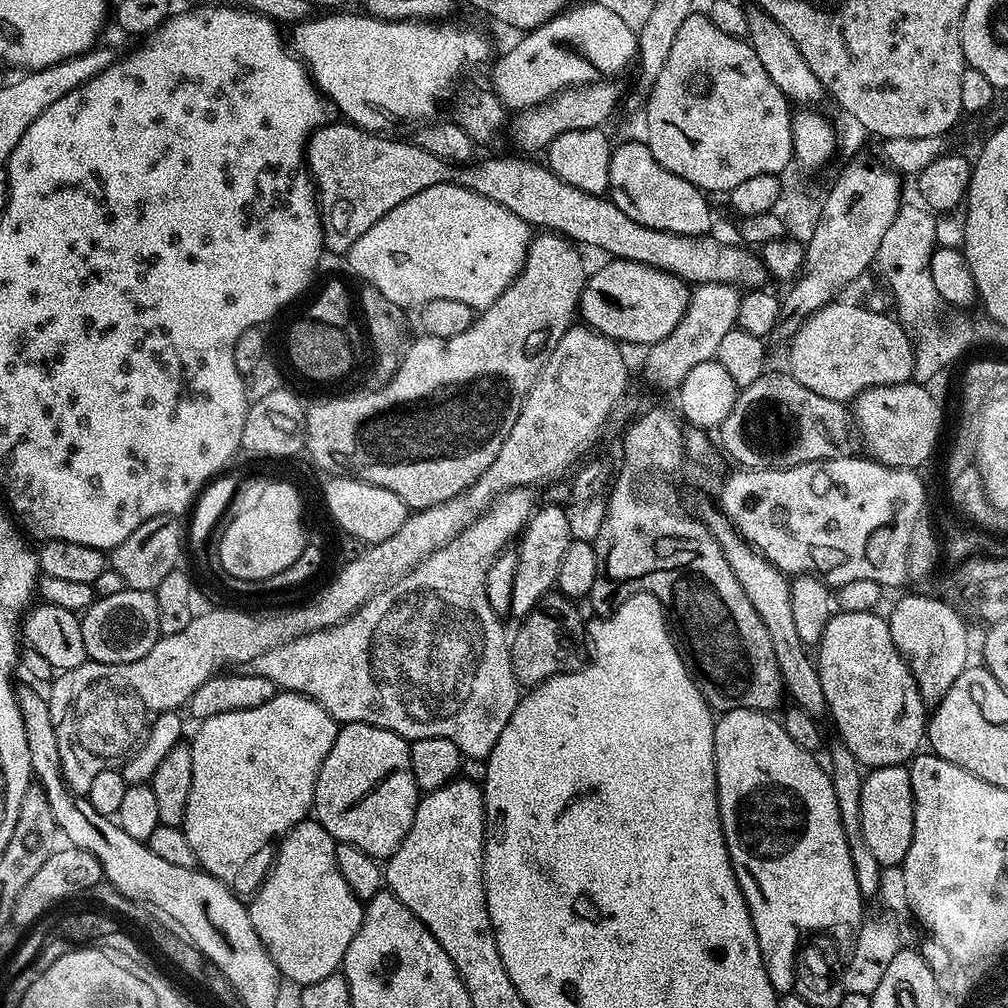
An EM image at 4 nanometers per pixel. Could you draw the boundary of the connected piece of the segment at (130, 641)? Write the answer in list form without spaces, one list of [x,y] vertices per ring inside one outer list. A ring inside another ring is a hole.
[[[123,588],[118,594],[110,594],[93,600],[80,616],[82,642],[86,642],[88,660],[97,660],[107,664],[125,664],[138,662],[150,654],[150,646],[159,640],[160,611],[155,591]]]

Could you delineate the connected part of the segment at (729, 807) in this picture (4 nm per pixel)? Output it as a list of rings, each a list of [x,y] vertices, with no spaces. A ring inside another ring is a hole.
[[[739,708],[738,710],[730,710],[723,713],[716,720],[716,729],[714,730],[714,758],[716,759],[716,797],[720,799],[720,821],[722,822],[722,830],[726,838],[726,846],[728,853],[732,859],[732,869],[736,871],[738,878],[738,886],[742,890],[742,894],[746,898],[746,906],[750,910],[750,918],[754,922],[754,934],[758,934],[758,946],[762,954],[762,962],[766,966],[766,974],[770,978],[770,986],[774,986],[774,990],[778,994],[791,992],[796,987],[796,954],[801,947],[802,939],[800,940],[800,932],[816,932],[812,934],[820,934],[823,928],[852,928],[851,930],[859,929],[860,925],[866,919],[864,913],[864,904],[866,904],[865,897],[861,896],[858,890],[858,878],[854,878],[854,862],[850,862],[850,846],[846,842],[846,834],[842,834],[842,818],[838,818],[838,798],[834,798],[834,786],[832,785],[832,778],[827,767],[824,768],[815,759],[817,758],[813,753],[807,752],[802,746],[798,746],[798,742],[794,742],[794,738],[790,738],[790,734],[786,734],[783,723],[779,719],[775,720],[775,715],[766,712],[755,712],[754,710],[746,710]]]

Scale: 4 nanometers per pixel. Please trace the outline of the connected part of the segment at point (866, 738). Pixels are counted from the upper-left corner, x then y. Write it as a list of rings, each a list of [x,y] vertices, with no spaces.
[[[876,610],[870,612],[837,611],[830,618],[830,622],[826,622],[826,630],[822,630],[822,638],[818,645],[820,660],[818,656],[818,659],[815,661],[816,673],[821,678],[822,691],[828,703],[828,714],[831,723],[836,723],[836,728],[840,731],[837,732],[838,739],[848,747],[850,754],[854,754],[854,758],[858,758],[858,762],[868,770],[881,768],[882,766],[894,766],[895,764],[907,765],[912,757],[921,751],[922,745],[926,740],[926,705],[924,699],[914,682],[914,674],[908,669],[908,663],[902,658],[898,646],[894,646],[894,638],[890,638],[890,626],[888,625],[887,619],[883,615],[879,616],[880,614]]]

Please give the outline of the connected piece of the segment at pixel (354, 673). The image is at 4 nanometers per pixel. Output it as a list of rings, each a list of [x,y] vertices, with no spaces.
[[[511,488],[509,492],[497,496],[478,519],[470,522],[470,526],[466,526],[466,530],[462,530],[449,544],[430,554],[430,558],[426,558],[414,570],[410,570],[410,574],[383,588],[381,592],[376,592],[350,618],[346,618],[341,624],[304,634],[299,640],[291,640],[282,646],[266,650],[266,654],[252,661],[251,671],[273,680],[277,689],[298,692],[302,696],[309,696],[311,700],[320,701],[324,711],[329,712],[341,725],[373,724],[379,728],[389,728],[394,734],[404,737],[409,742],[422,738],[446,738],[454,742],[454,746],[458,746],[461,757],[468,759],[469,756],[472,760],[483,761],[494,750],[494,742],[498,742],[502,730],[506,730],[506,722],[510,722],[510,714],[514,714],[522,695],[522,686],[516,681],[512,665],[509,633],[507,631],[504,633],[504,628],[500,625],[503,624],[501,617],[497,616],[490,606],[490,598],[486,598],[486,574],[501,552],[511,545],[508,543],[512,539],[513,543],[523,533],[538,504],[532,494],[534,494],[532,488]]]

